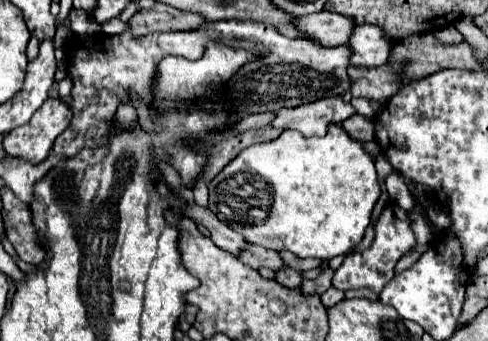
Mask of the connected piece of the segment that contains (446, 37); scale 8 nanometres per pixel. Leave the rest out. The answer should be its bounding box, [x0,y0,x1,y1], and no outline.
[435,25,463,45]

